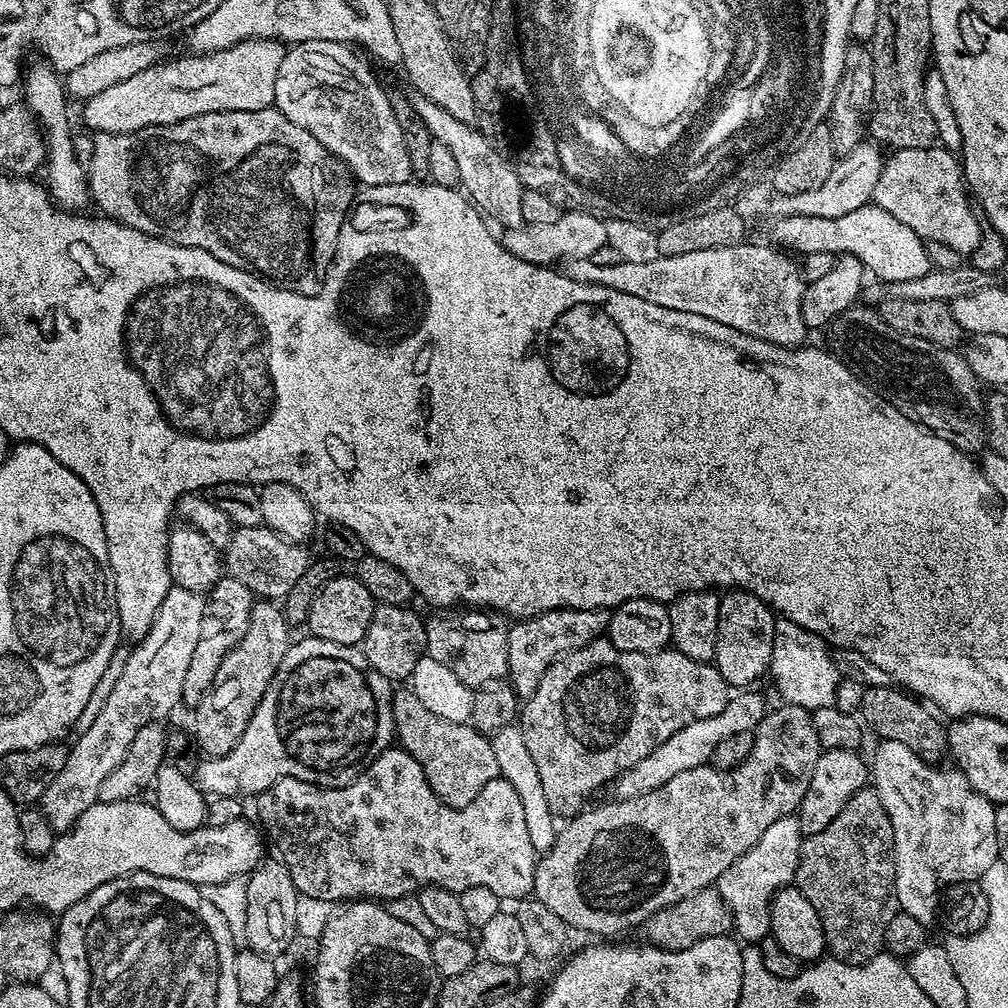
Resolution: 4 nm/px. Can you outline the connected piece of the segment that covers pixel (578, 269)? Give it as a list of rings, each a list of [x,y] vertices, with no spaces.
[[[741,242],[714,250],[694,250],[694,254],[659,255],[654,262],[626,262],[617,259],[616,264],[599,264],[596,258],[569,260],[563,265],[562,271],[565,276],[578,282],[610,286],[614,290],[622,290],[622,294],[646,298],[646,302],[654,302],[654,306],[666,306],[666,310],[682,310],[686,314],[702,314],[706,318],[714,318],[714,322],[722,322],[722,326],[742,330],[742,334],[774,342],[783,348],[803,345],[804,335],[809,335],[810,330],[802,318],[806,281],[800,272],[799,263],[795,259],[792,261],[793,257],[787,251],[777,250],[771,243],[748,243]]]

